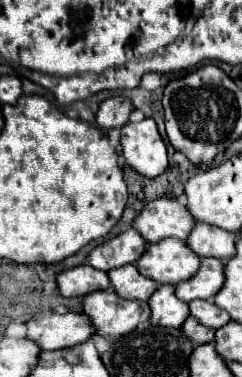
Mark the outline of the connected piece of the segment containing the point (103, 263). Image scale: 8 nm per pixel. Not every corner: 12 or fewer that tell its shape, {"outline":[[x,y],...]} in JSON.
{"outline":[[129,227],[89,253],[101,271],[135,263],[147,241]]}

